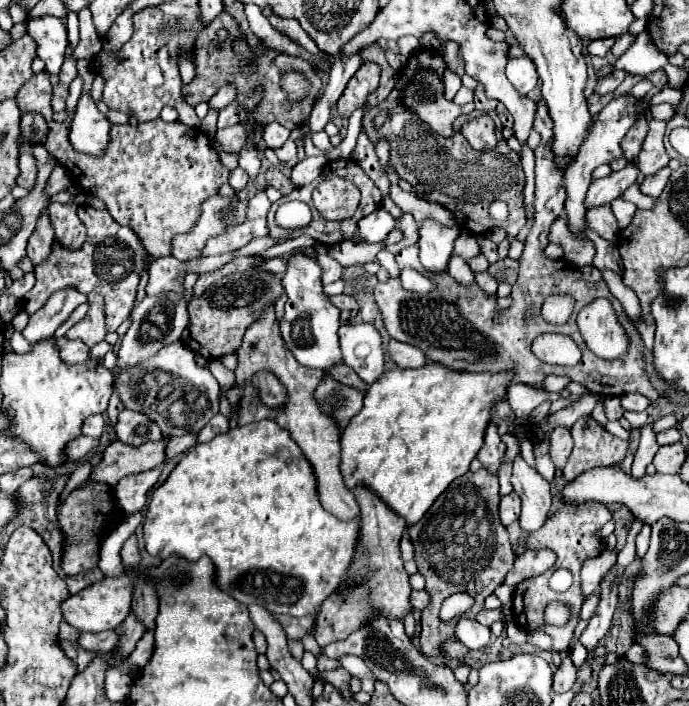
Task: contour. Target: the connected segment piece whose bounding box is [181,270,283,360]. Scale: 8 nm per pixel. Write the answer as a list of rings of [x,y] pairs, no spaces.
[[[247,270],[239,274],[229,274],[223,280],[217,280],[217,284],[211,284],[201,296],[191,296],[189,300],[191,322],[185,328],[181,342],[207,360],[221,358],[241,346],[245,326],[257,320],[257,314],[261,314],[263,308],[275,302],[281,294],[283,288],[281,278],[277,274],[265,270]]]

